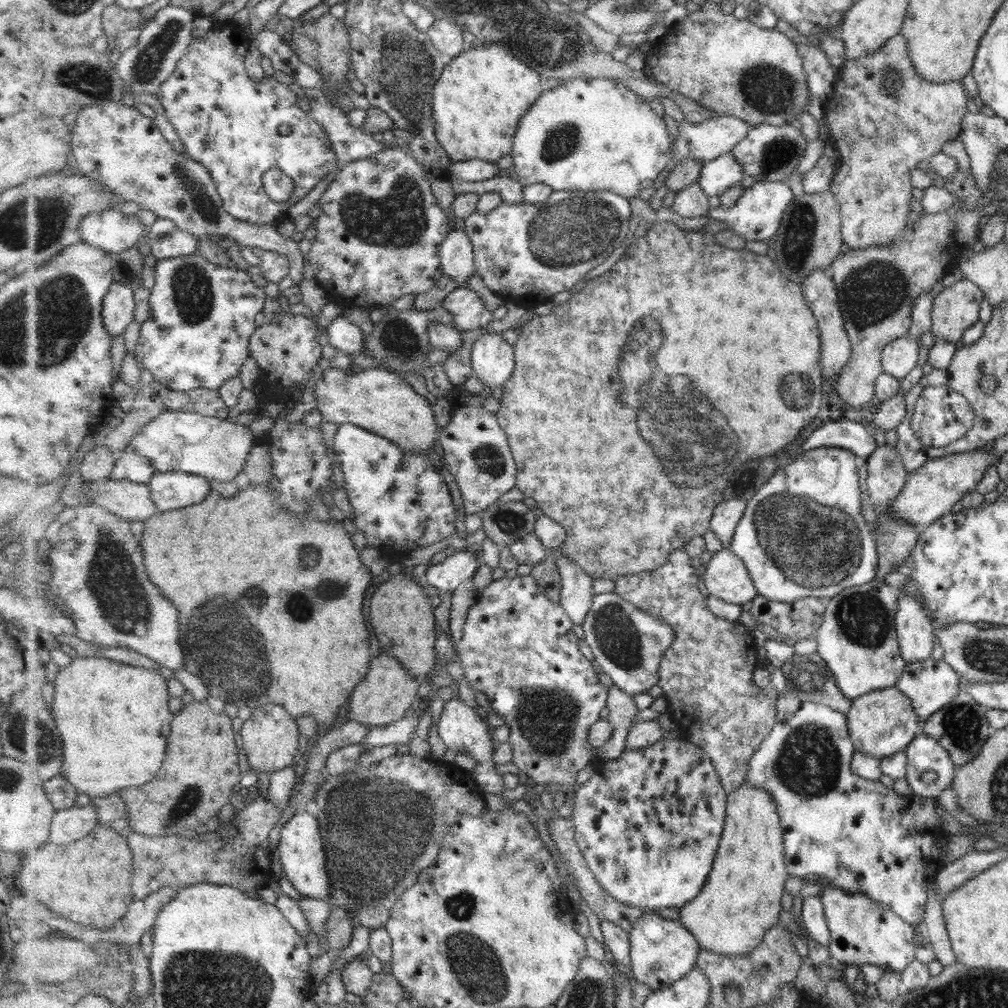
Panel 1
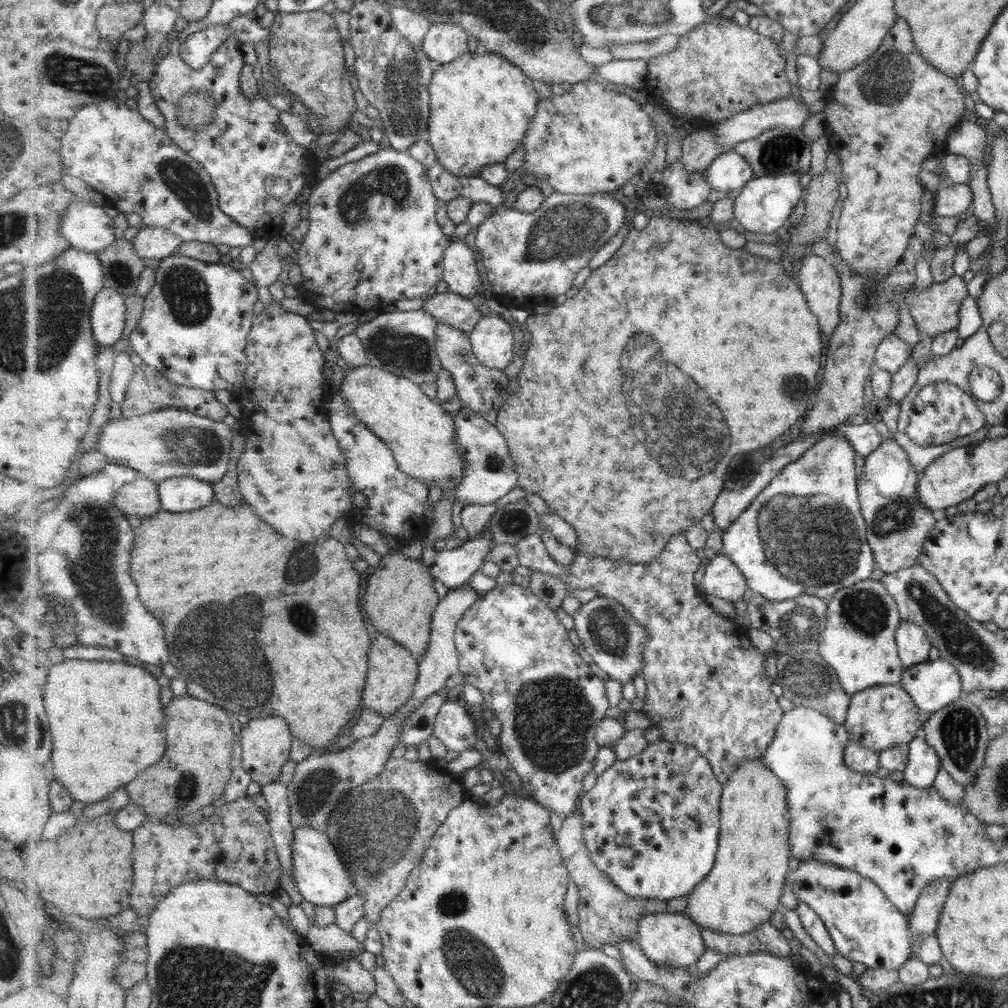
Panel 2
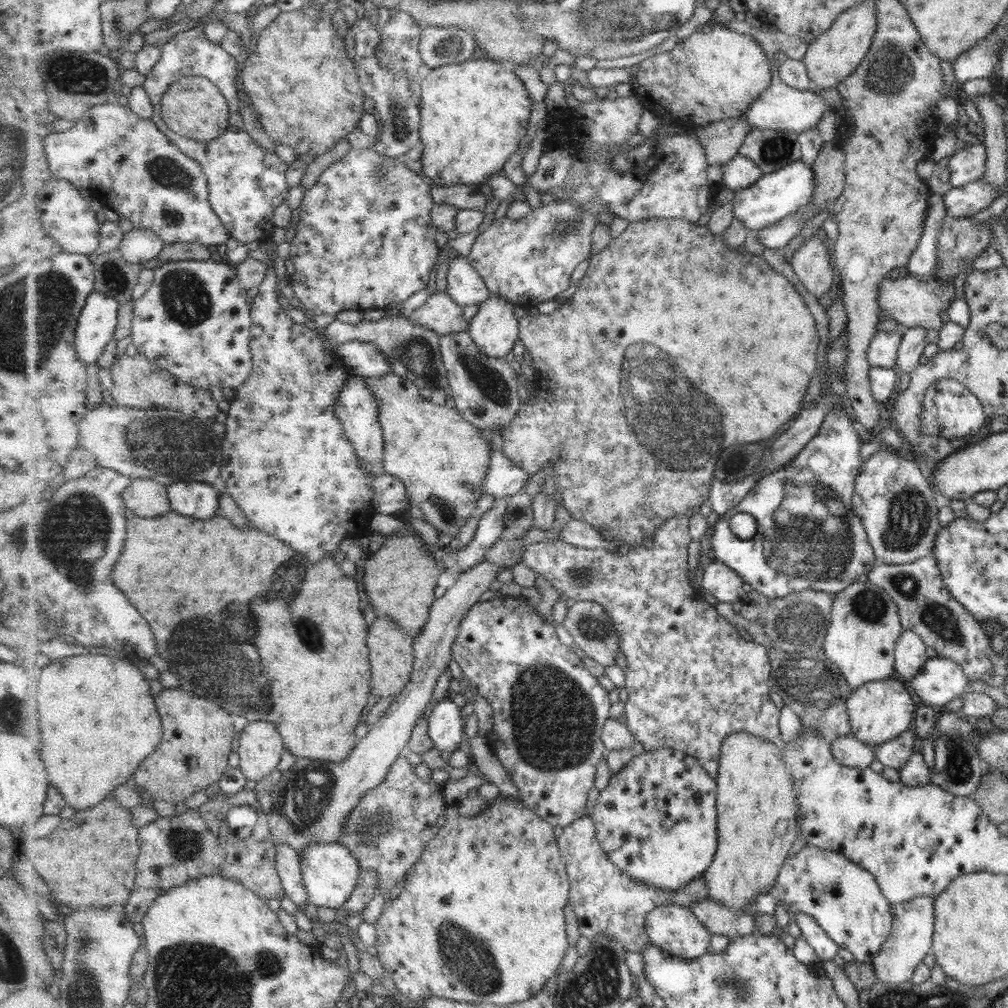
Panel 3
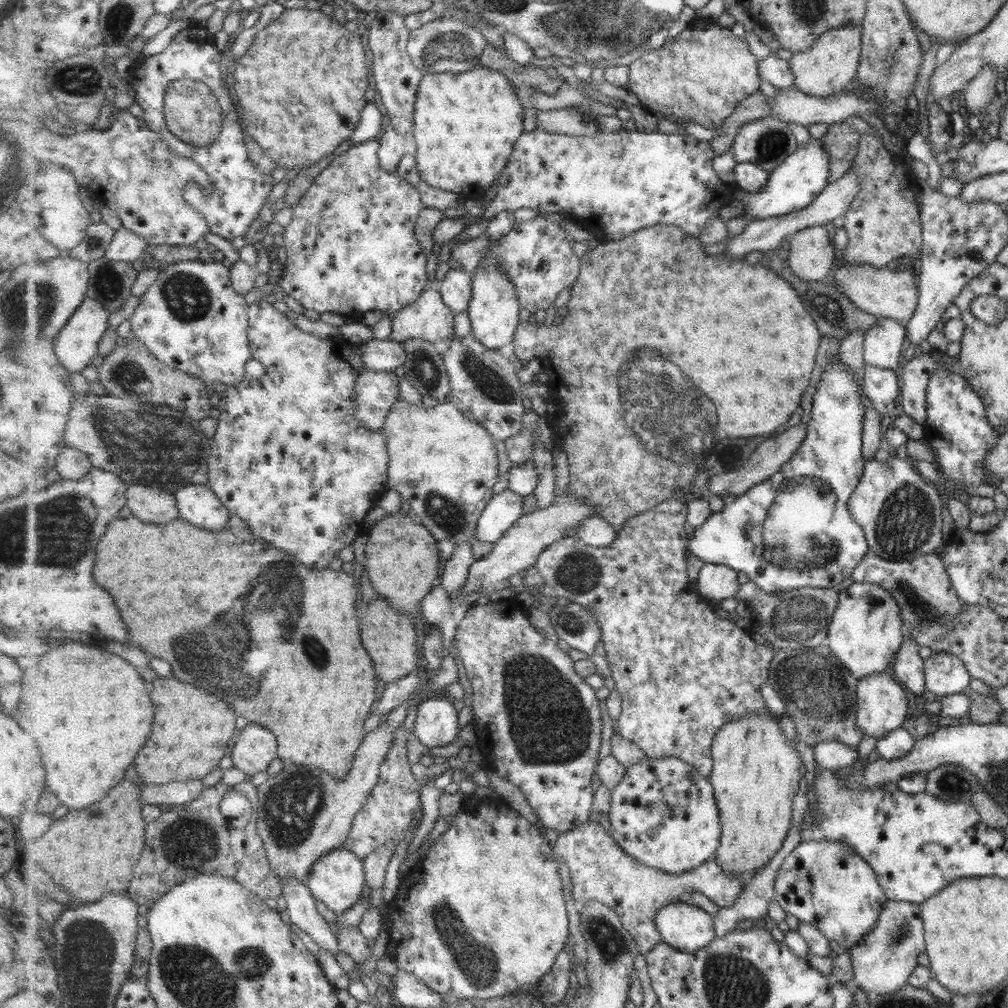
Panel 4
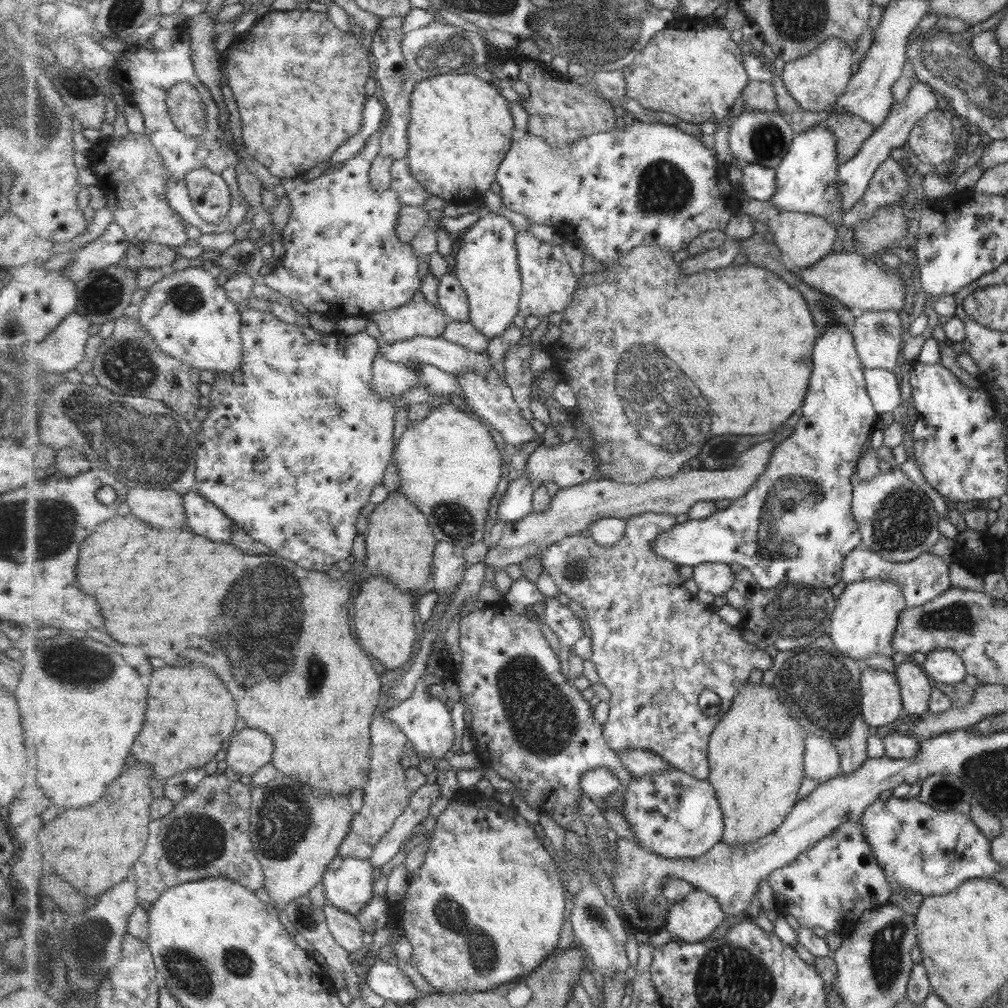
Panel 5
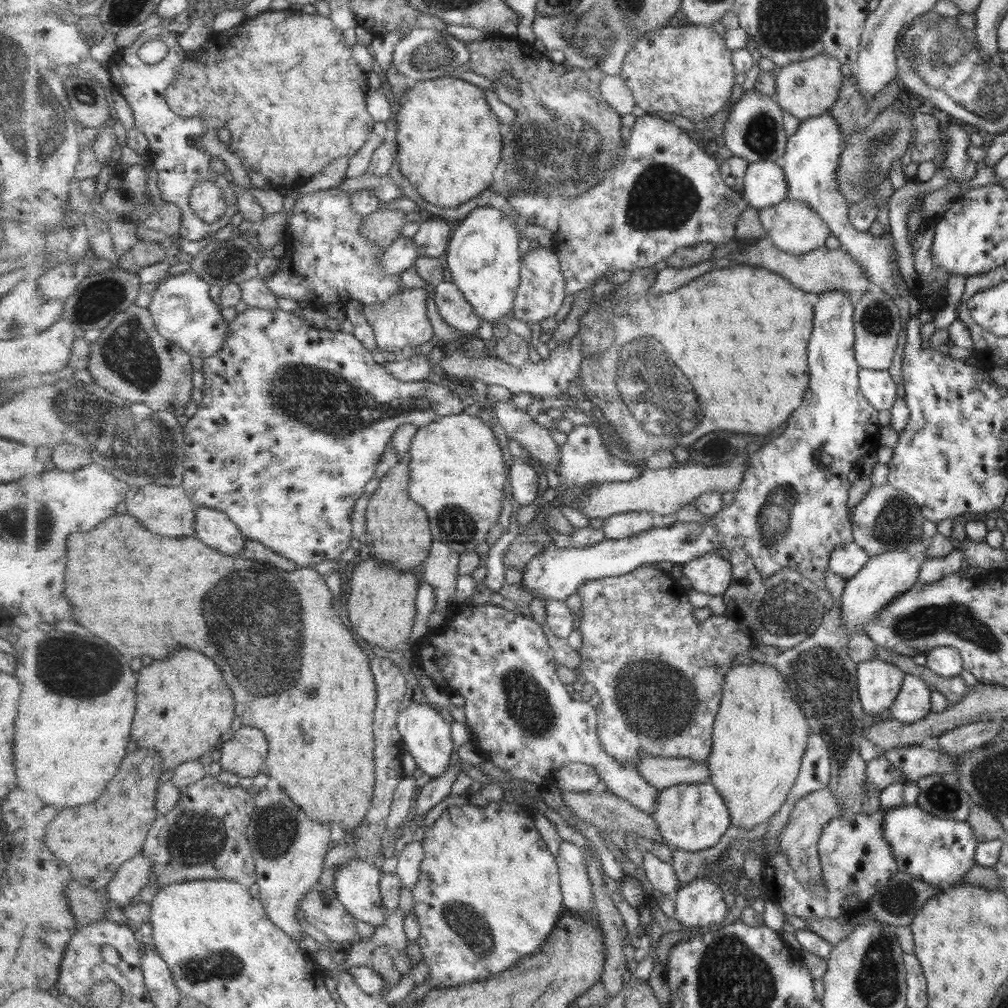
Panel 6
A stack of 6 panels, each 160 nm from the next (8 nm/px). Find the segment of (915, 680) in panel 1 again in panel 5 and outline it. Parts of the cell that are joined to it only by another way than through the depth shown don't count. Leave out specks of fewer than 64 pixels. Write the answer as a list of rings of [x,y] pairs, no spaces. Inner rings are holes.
[[[937,649],[924,654],[925,660],[921,669],[935,682],[942,685],[955,685],[963,681],[965,675],[961,658],[953,651]]]

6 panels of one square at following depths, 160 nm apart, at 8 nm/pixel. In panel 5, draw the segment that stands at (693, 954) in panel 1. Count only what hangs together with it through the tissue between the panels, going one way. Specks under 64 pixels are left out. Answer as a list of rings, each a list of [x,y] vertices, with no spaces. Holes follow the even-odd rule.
[[[697,888],[683,900],[672,902],[665,928],[674,940],[696,943],[709,939],[726,917],[717,898]]]

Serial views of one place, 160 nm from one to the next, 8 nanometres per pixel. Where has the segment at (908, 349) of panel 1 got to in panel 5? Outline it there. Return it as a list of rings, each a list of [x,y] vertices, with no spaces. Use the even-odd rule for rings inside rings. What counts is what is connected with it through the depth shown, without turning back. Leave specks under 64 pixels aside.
[[[892,310],[857,311],[850,330],[864,368],[893,371],[900,355],[902,329]]]

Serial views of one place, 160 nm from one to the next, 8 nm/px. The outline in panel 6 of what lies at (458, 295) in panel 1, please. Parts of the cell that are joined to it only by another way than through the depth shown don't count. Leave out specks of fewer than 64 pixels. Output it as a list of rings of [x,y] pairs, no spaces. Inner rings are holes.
[[[423,287],[405,289],[401,294],[393,295],[379,305],[363,305],[362,314],[373,328],[376,344],[381,354],[393,353],[397,349],[415,347],[436,336],[432,319],[427,318],[427,297],[429,293]]]

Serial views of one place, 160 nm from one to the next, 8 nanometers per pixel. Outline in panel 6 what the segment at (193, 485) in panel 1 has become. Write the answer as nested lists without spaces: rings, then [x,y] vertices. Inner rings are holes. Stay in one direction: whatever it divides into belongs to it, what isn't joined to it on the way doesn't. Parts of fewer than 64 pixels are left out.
[[[203,505],[196,507],[195,536],[215,550],[233,556],[242,555],[248,539],[225,511]]]

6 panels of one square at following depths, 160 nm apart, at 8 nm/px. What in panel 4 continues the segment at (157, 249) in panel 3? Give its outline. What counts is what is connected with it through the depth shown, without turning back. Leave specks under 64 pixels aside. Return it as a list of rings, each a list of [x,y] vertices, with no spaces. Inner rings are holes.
[[[121,226],[116,230],[113,242],[107,249],[106,257],[109,260],[132,263],[142,258],[148,246],[145,238]]]

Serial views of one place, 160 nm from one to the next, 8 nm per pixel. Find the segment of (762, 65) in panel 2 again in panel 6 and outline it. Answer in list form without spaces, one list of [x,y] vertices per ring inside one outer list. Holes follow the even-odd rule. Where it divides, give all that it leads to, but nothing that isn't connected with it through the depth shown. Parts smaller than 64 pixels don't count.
[[[693,23],[681,27],[667,25],[643,33],[627,53],[620,76],[634,94],[636,104],[647,114],[651,112],[680,114],[695,123],[711,118],[721,110],[728,110],[733,86],[741,79],[733,64],[732,52],[724,37],[719,36],[713,27]]]

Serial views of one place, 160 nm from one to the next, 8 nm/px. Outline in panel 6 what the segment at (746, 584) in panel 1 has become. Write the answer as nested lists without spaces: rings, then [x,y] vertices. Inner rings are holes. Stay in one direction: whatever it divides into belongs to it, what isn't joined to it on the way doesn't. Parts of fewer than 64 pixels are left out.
[[[715,552],[686,562],[682,568],[683,579],[693,589],[711,596],[724,595],[732,584],[732,563]]]

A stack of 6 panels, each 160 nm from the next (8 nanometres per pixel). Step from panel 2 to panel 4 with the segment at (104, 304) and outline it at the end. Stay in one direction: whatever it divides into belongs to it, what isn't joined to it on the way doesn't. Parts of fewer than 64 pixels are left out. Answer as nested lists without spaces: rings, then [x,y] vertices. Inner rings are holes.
[[[85,299],[57,338],[57,357],[69,373],[81,373],[99,355],[99,342],[109,328],[109,312],[97,300]]]

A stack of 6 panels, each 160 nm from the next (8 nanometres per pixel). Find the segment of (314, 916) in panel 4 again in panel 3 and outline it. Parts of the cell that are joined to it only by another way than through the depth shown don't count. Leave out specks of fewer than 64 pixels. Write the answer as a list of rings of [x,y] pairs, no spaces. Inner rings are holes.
[[[277,844],[275,846],[277,849],[277,870],[281,881],[284,884],[286,897],[297,906],[297,910],[301,910],[300,908],[303,908],[303,904],[310,902],[302,874],[302,856],[289,845]]]

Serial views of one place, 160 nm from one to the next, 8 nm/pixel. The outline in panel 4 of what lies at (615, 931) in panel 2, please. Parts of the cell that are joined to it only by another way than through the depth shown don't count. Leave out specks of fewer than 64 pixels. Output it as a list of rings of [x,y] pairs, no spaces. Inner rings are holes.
[[[587,822],[571,831],[561,833],[555,843],[555,851],[568,864],[570,878],[573,885],[573,899],[579,913],[584,911],[584,907],[589,906],[593,901],[599,901],[609,906],[620,915],[621,922],[627,927],[632,937],[636,939],[639,954],[646,956],[654,950],[655,945],[663,942],[660,930],[657,928],[656,918],[660,910],[668,904],[679,902],[685,894],[701,892],[705,896],[712,898],[720,908],[729,908],[740,898],[747,883],[737,876],[729,876],[721,868],[715,858],[705,862],[699,868],[688,870],[685,874],[669,874],[670,872],[653,868],[639,862],[632,855],[625,854],[625,850],[617,844],[609,831],[601,824]]]

